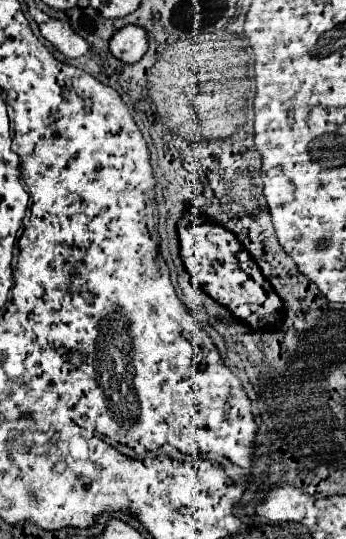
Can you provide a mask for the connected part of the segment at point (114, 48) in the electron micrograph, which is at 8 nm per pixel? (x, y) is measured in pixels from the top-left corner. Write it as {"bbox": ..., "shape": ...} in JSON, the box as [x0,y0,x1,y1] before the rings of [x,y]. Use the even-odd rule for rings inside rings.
{"bbox":[110,24,148,64],"shape":[[[128,24],[110,38],[110,52],[122,62],[128,64],[138,62],[146,54],[146,50],[148,50],[148,32],[138,24]]]}

